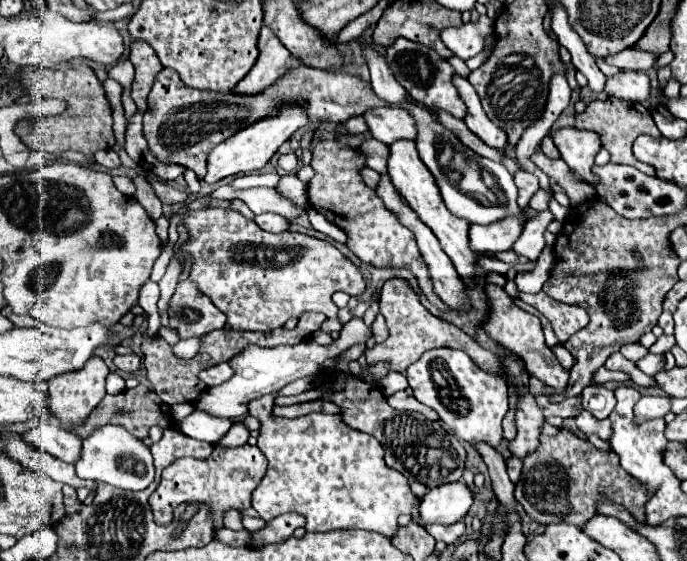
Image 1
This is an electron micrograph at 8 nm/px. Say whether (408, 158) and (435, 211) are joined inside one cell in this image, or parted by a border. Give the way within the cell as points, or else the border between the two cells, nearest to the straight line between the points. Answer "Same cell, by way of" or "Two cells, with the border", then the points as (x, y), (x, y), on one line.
Same cell, by way of (430, 212)

